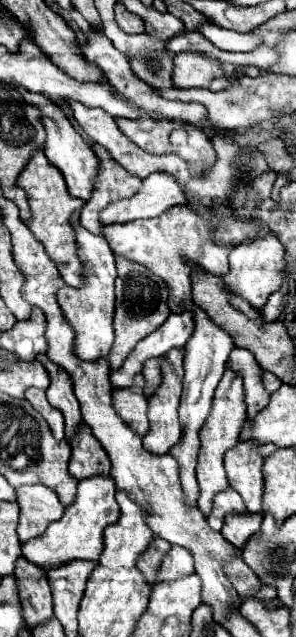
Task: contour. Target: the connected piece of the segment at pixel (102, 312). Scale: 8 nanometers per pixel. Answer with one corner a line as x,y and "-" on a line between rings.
76,211
70,217
70,223
76,233
78,257
82,261
82,279
84,285
80,289
64,285
56,297
58,303
68,319
68,323
76,331
76,355
82,359
100,359
108,357
108,351
114,343
114,329
112,329
112,315
114,315
114,279
116,279
116,265
114,255
110,253
108,241
102,235
94,235
80,225
80,213

